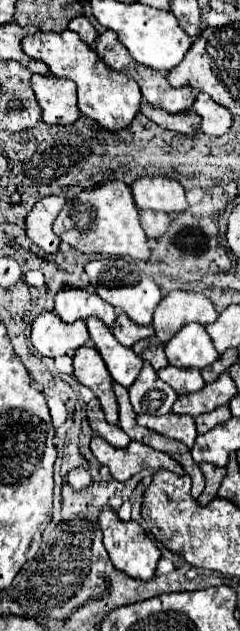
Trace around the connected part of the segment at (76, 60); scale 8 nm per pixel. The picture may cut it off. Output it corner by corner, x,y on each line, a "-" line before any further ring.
72,30
64,32
36,32
32,36
26,36
22,40
22,50
34,58
42,60
50,72
58,78
70,78
78,86
78,108
84,116
98,122
102,128
108,130
122,130
126,128
132,118
140,110
142,94
138,84
124,72
116,72
108,68
102,58
98,58
96,50
92,50
88,44
80,40
80,36

